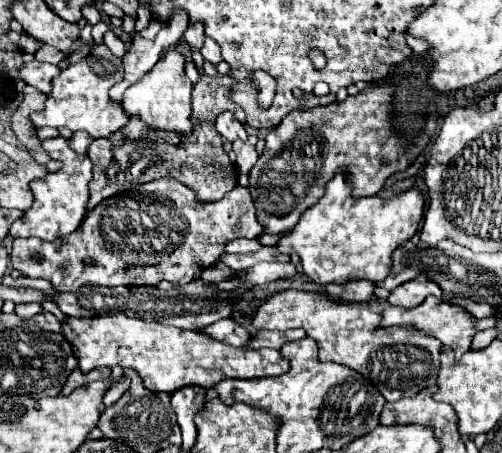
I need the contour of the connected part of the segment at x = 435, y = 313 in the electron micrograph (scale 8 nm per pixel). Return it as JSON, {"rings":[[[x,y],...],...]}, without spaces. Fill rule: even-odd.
{"rings":[[[426,297],[426,301],[422,305],[418,305],[416,309],[408,309],[408,311],[402,311],[402,307],[386,307],[382,311],[382,325],[410,325],[414,329],[420,329],[420,331],[426,331],[426,335],[438,339],[442,345],[450,347],[456,355],[456,361],[470,349],[470,343],[472,343],[472,337],[476,333],[474,329],[474,323],[472,323],[472,317],[466,315],[466,311],[462,307],[452,307],[448,301],[440,301],[436,297]]]}

